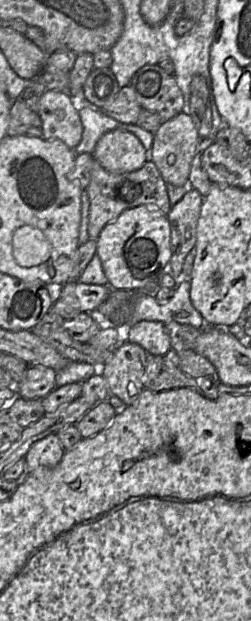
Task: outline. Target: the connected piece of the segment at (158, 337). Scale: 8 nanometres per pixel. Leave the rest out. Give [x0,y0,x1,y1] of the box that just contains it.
[123,321,171,356]

